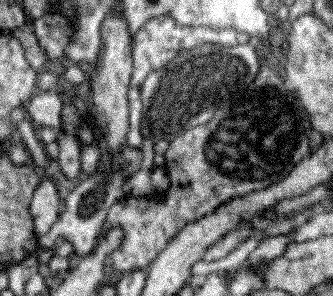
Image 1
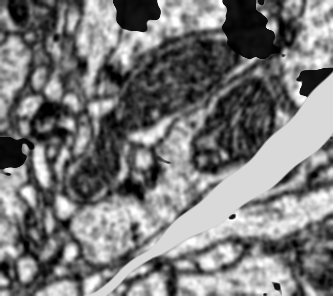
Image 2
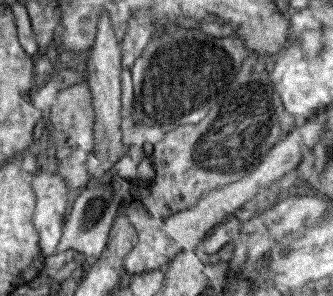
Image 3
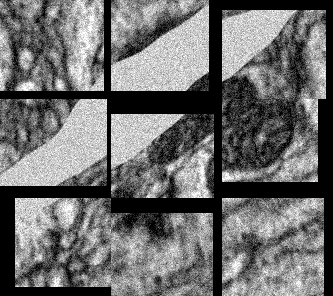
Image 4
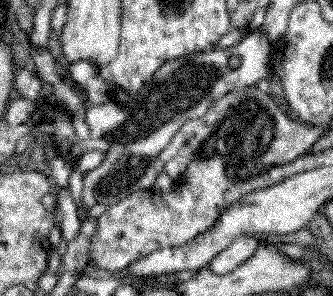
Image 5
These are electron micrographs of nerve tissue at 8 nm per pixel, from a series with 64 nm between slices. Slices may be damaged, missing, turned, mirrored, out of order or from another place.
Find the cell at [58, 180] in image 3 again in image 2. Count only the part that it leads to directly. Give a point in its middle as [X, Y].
[28, 193]

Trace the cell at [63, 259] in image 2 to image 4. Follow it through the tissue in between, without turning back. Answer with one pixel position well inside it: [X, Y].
[96, 260]

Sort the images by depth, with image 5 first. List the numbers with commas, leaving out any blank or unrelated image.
5, 2, 4, 1, 3

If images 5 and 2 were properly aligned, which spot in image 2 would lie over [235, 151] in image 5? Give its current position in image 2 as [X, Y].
[234, 145]

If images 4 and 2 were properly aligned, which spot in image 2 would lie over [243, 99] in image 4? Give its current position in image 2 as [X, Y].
[232, 91]

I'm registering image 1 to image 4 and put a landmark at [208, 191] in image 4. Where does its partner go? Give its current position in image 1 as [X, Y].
[206, 168]

